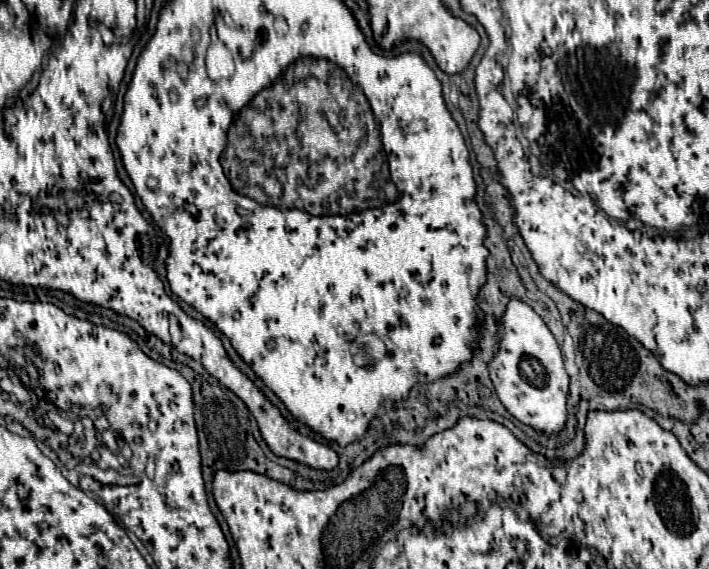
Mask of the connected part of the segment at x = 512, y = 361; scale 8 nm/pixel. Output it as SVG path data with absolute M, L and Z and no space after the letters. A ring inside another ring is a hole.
M511 298L503 314L503 334L497 356L489 364L489 374L503 406L523 424L545 434L557 434L567 422L569 376L563 366L559 344L541 316L525 302Z

